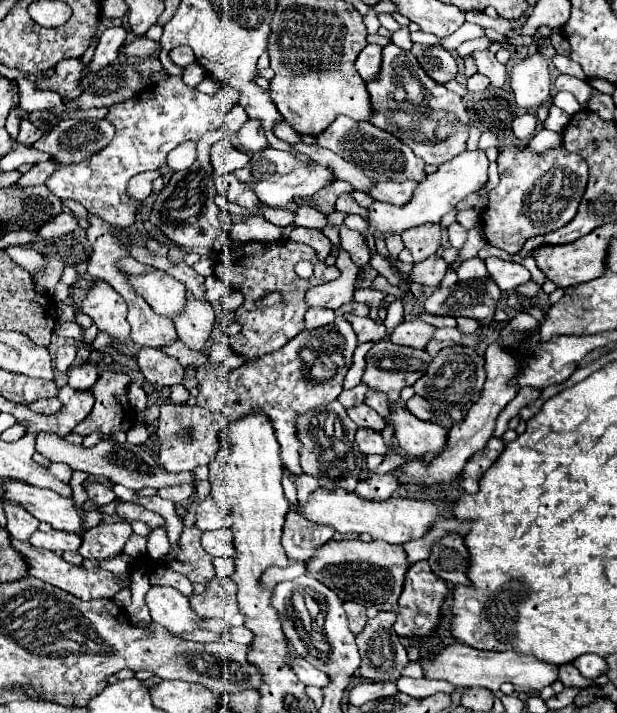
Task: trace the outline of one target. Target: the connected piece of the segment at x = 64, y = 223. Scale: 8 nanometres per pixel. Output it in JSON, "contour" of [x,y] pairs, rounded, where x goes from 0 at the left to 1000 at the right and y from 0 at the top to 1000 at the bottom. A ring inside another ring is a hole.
{"contour":[[[96,300],[92,306],[86,306],[86,311],[66,317],[66,323],[60,323],[60,328],[73,331],[73,334],[99,334],[112,325],[122,325],[128,320],[125,309],[112,300]]]}

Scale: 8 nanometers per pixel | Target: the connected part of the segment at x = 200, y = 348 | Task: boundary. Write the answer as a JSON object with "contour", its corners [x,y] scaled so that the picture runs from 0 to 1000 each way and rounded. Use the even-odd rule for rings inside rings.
{"contour":[[[306,418],[303,438],[293,446],[284,446],[287,474],[316,494],[332,494],[332,482],[348,457],[348,438],[342,426],[326,424],[319,418]]]}

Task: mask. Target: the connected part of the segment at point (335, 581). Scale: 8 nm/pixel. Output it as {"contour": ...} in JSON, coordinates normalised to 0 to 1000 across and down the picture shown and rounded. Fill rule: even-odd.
{"contour":[[[533,757],[507,783],[501,783],[501,805],[546,830],[556,842],[572,842],[588,850],[608,850],[611,856],[634,856],[656,819],[656,805],[666,788],[660,785],[653,766],[624,760],[585,760],[585,757]]]}

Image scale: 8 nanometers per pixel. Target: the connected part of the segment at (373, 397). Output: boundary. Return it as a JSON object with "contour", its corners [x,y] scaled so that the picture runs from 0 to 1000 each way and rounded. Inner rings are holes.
{"contour":[[[598,547],[598,550],[595,550],[595,561],[592,561],[592,567],[595,567],[598,572],[605,572],[605,575],[608,575],[614,583],[621,583],[621,586],[627,586],[630,578],[634,578],[624,553],[611,553],[608,547]]]}

